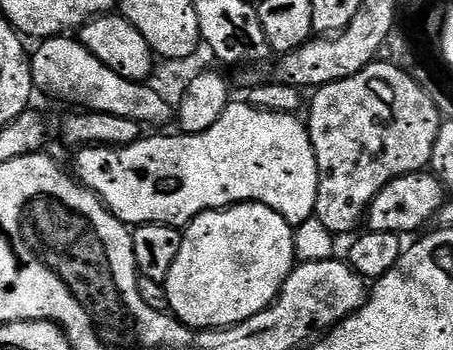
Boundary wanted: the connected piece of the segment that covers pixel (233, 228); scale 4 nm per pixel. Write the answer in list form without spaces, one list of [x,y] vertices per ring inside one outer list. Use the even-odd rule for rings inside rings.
[[[242,202],[224,210],[200,214],[184,227],[181,247],[163,283],[163,298],[172,317],[191,330],[224,330],[266,310],[293,271],[293,235],[294,227],[289,221],[261,202]]]

